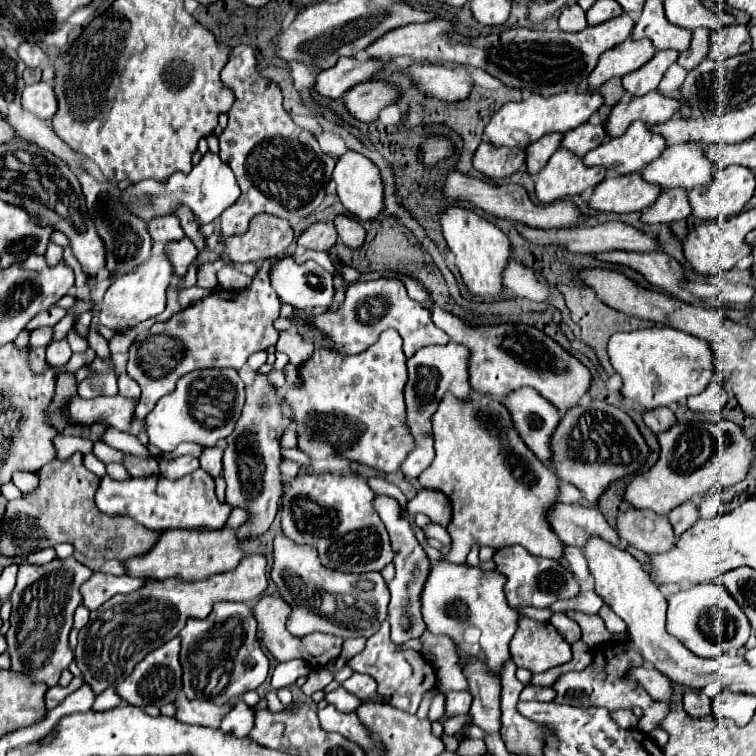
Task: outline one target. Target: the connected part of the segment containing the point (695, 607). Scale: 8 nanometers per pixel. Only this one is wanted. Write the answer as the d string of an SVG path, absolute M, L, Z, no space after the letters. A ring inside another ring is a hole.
M715 583L695 585L687 591L679 591L667 597L667 629L673 633L691 653L697 657L719 657L721 653L739 651L745 647L751 635L751 623L741 611L737 601L727 593L727 589Z

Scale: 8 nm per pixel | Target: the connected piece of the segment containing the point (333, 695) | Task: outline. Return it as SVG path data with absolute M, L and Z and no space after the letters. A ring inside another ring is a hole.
M337 687L335 691L327 693L325 699L327 699L331 705L335 705L339 711L355 711L355 709L361 705L359 699L357 699L355 695L351 695L349 691L345 691L343 687Z

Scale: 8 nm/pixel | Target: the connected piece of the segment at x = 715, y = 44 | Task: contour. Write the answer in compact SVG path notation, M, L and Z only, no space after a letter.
M727 25L717 33L711 33L709 59L723 61L727 57L747 53L751 49L751 35L747 25Z

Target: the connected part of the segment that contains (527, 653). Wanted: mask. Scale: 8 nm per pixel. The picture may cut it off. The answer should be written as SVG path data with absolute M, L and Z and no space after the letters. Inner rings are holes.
M523 617L511 641L511 657L517 667L543 673L571 661L571 645L551 623Z

